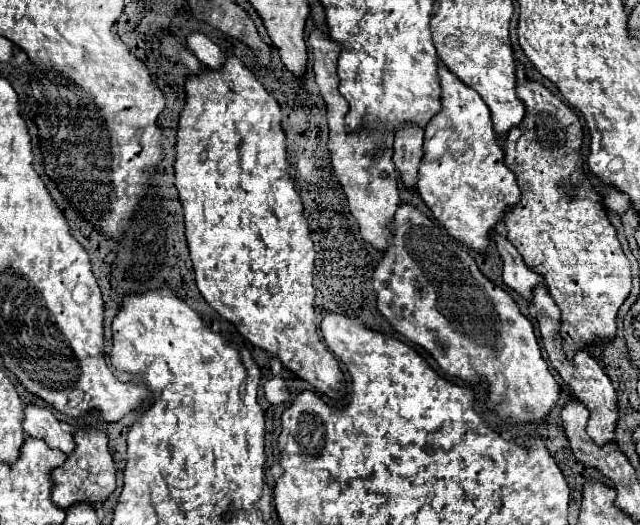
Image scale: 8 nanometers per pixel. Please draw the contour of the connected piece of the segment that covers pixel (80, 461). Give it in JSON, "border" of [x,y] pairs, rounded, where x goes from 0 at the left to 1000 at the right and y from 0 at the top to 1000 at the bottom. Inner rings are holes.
{"border":[[[139,815],[139,819],[123,819],[117,827],[120,853],[114,869],[105,872],[105,880],[80,899],[83,907],[83,956],[92,968],[111,968],[114,960],[148,960],[148,956],[164,956],[177,933],[183,930],[183,895],[173,872],[173,861],[167,853],[167,830],[158,819]]]}

